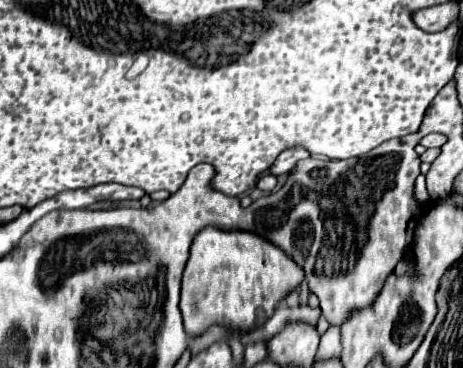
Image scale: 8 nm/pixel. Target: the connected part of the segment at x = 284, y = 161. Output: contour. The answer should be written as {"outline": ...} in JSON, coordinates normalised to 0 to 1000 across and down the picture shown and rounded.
{"outline":[[[635,399],[635,405],[609,410],[609,416],[600,421],[600,432],[592,438],[592,448],[587,448],[587,470],[592,470],[592,476],[622,476],[622,470],[635,459],[639,438],[661,432],[661,427],[670,427],[670,416],[661,416],[657,399]]]}

